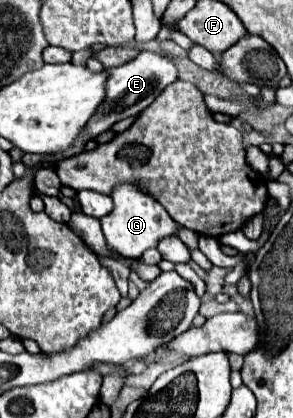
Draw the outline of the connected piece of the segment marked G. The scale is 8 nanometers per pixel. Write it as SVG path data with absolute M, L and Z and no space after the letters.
M126 183L126 185L116 185L112 189L114 199L114 209L112 213L108 213L108 217L102 217L102 231L106 235L108 245L118 251L124 257L142 257L142 253L150 247L156 247L156 243L166 237L166 235L174 235L178 223L172 221L172 217L162 209L162 205L158 205L158 201L154 201L154 197L146 195L144 189L140 185L134 183Z

